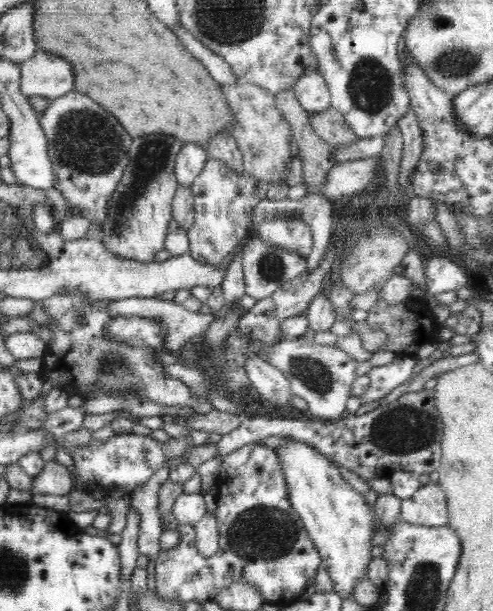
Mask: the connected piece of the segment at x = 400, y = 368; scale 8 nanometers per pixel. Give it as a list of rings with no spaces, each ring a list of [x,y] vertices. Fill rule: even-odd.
[[[405,357],[402,359],[397,358],[392,363],[385,364],[385,366],[371,368],[367,374],[370,378],[367,392],[349,398],[346,410],[350,414],[355,414],[363,404],[373,402],[373,400],[379,401],[391,390],[415,376],[413,373],[415,364],[417,364],[416,358]]]

